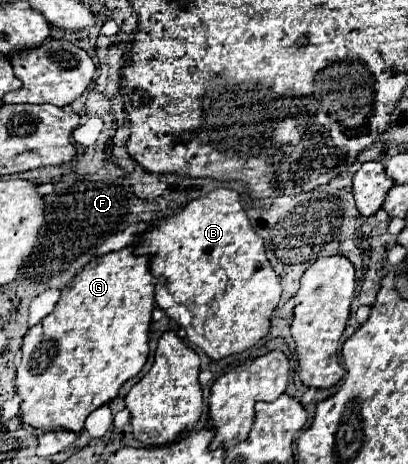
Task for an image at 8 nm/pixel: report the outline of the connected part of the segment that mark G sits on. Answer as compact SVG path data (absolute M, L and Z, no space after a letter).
M134 245L94 257L74 279L62 289L54 311L46 315L24 335L22 361L16 375L16 391L20 395L20 417L38 433L52 429L68 429L80 433L86 417L100 405L112 401L124 381L138 375L148 359L148 335L154 311L154 289L158 279L150 273L150 255L136 255Z

